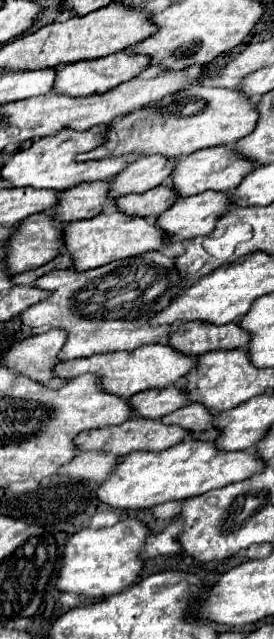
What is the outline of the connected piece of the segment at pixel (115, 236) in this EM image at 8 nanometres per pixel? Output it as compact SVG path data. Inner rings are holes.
M122 211L116 213L100 213L92 219L72 221L64 227L66 233L66 247L64 251L74 257L74 269L94 269L118 259L134 257L152 249L164 249L170 239L164 235L164 231L158 227L156 217L138 217L138 215L126 215Z

